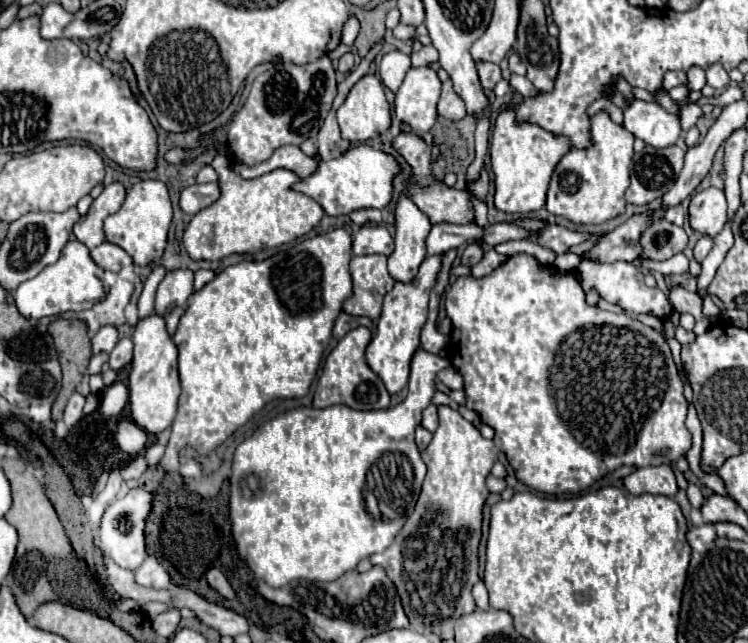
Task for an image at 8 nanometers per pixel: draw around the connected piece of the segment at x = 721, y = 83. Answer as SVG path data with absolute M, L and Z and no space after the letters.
M712 64L706 68L706 82L714 88L714 90L722 90L728 86L730 78L728 78L728 72L724 70L722 64Z

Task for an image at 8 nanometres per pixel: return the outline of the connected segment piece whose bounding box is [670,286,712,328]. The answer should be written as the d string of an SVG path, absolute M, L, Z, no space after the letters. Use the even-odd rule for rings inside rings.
M672 286L670 288L670 302L672 302L676 312L692 314L698 320L698 326L706 326L706 328L710 326L712 320L702 314L702 298L700 298L700 294L688 292L682 286ZM704 318L706 318L706 322L704 322Z

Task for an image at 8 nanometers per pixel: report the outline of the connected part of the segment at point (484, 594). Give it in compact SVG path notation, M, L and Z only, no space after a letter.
M480 580L478 584L474 584L474 588L472 588L472 596L474 596L476 606L478 606L480 610L486 610L486 608L488 608L488 590L486 590L486 586L484 586L482 580Z

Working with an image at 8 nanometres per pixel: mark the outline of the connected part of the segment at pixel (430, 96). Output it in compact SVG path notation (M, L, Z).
M410 68L394 98L394 114L414 132L428 132L438 120L436 104L440 98L440 78L434 70Z

